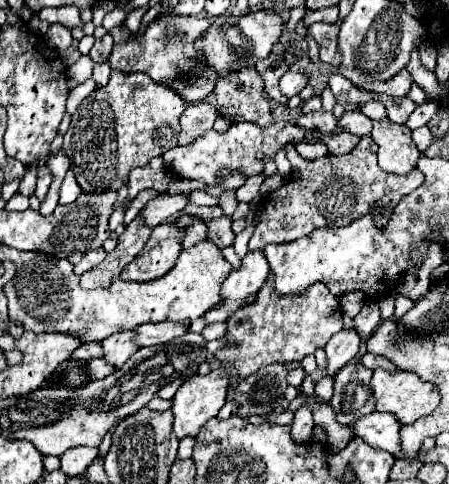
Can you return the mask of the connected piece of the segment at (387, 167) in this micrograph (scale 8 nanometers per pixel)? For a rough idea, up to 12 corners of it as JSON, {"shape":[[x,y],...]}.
{"shape":[[376,121],[378,165],[404,175],[420,153],[406,125]]}

